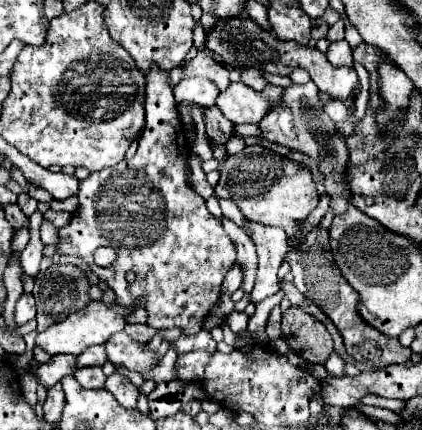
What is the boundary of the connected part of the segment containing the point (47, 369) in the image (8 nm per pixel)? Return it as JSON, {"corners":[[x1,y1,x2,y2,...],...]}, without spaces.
{"corners":[[56,354,52,356,52,360,44,362,38,366,38,370,30,370,30,374,34,378,40,378,40,382,50,388,54,386,56,382,60,382,64,376,70,376,78,370,76,366,76,356,74,354]]}

